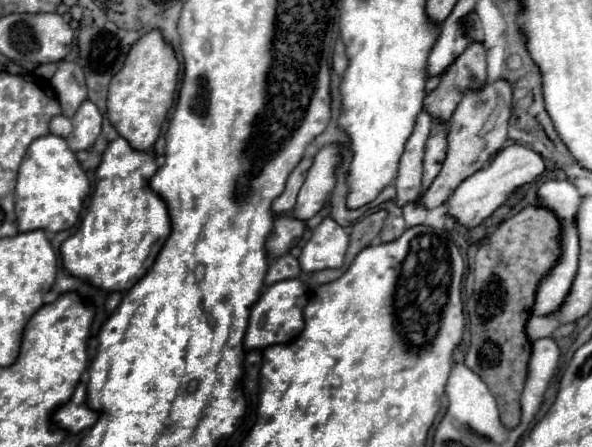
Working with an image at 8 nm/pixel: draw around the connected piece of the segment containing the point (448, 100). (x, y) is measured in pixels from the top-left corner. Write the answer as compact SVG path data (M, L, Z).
M471 43L461 57L441 75L441 83L435 91L431 91L425 101L423 109L437 117L441 123L447 123L463 99L465 91L481 89L487 81L487 49L481 43Z

